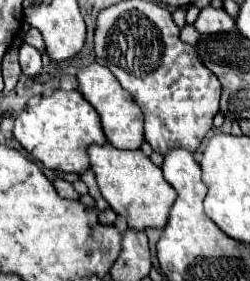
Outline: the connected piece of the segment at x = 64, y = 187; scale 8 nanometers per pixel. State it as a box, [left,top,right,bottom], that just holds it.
[52,175,80,199]

